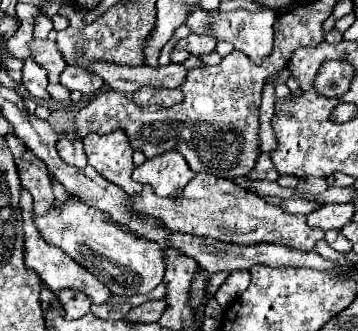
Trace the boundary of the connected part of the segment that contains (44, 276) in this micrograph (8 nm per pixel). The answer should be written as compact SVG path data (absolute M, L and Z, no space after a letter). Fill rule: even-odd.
M22 188L20 192L19 207L22 217L24 217L24 263L28 269L36 271L40 275L40 279L44 281L44 285L52 291L60 291L60 289L82 289L94 303L104 303L110 299L110 291L106 285L102 285L96 277L92 277L92 273L88 273L84 267L80 267L76 261L72 261L64 251L56 249L54 245L48 245L42 237L40 231L36 229L34 221L32 221L33 198L29 191Z

